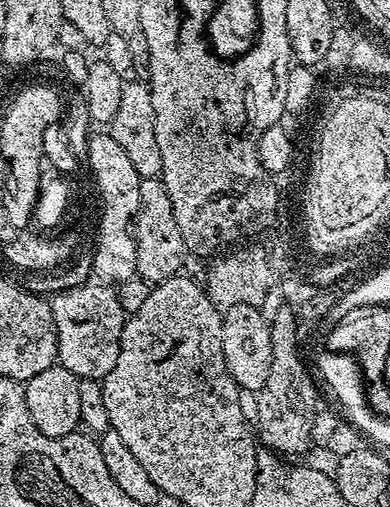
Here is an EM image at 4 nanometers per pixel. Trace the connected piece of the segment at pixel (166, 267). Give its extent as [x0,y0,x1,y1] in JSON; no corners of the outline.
[136,176,186,285]

